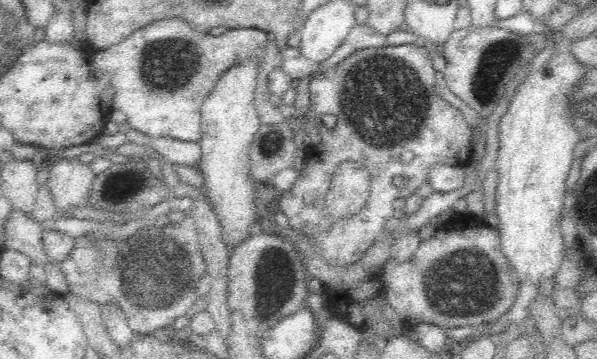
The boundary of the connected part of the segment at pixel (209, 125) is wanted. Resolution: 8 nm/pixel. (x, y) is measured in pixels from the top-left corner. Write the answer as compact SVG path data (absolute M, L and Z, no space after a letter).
M249 59L234 64L221 75L200 110L203 137L197 141L201 157L195 174L223 227L224 242L232 249L250 236L251 223L258 221L255 216L258 186L250 175L249 147L262 125L254 107L259 67L257 60Z

